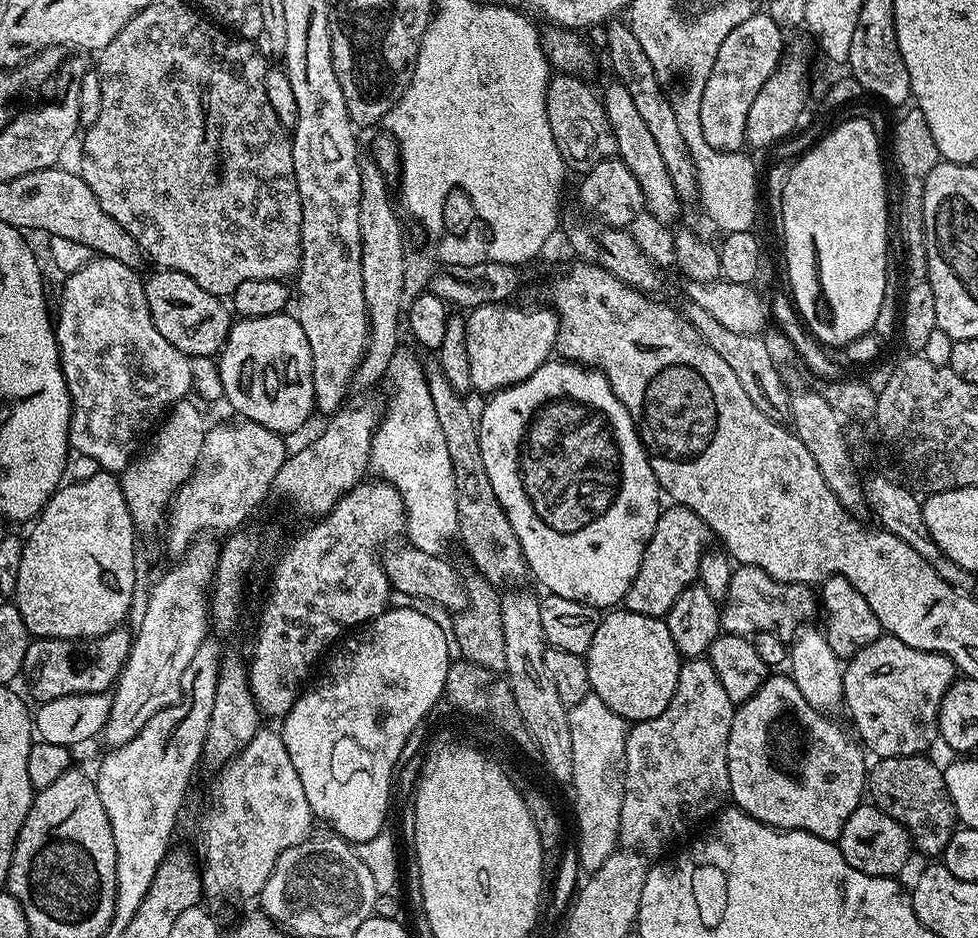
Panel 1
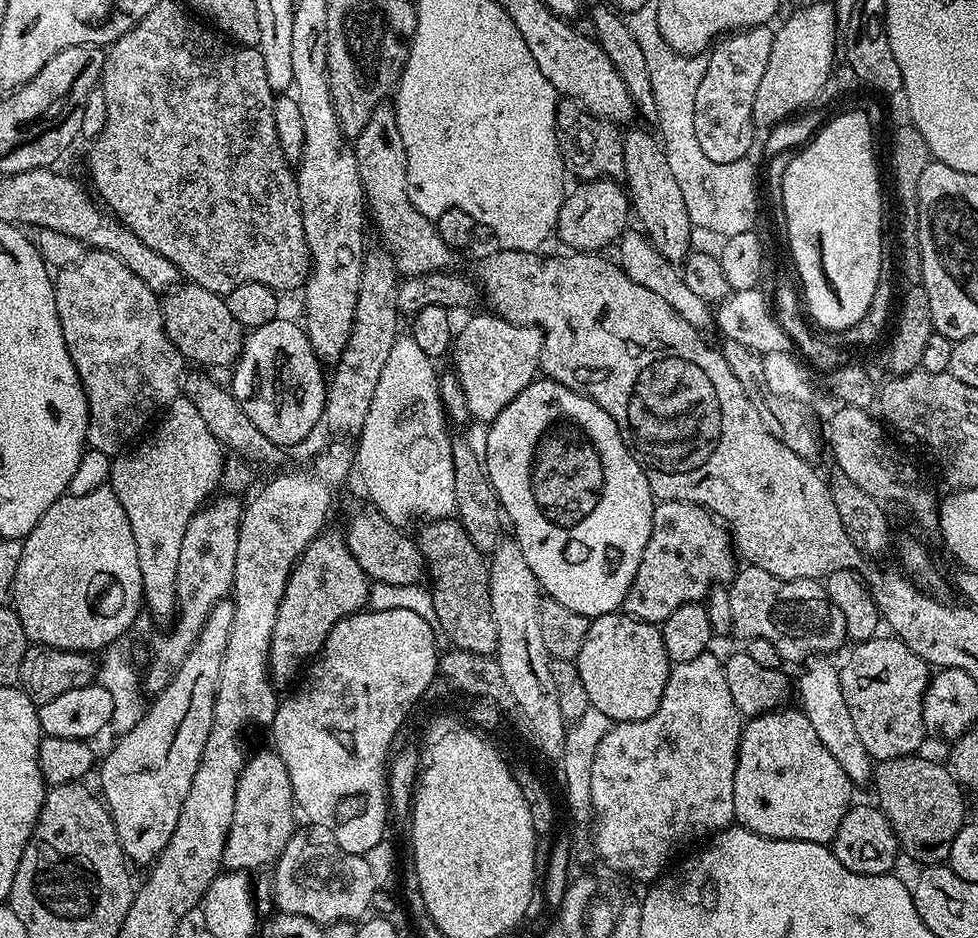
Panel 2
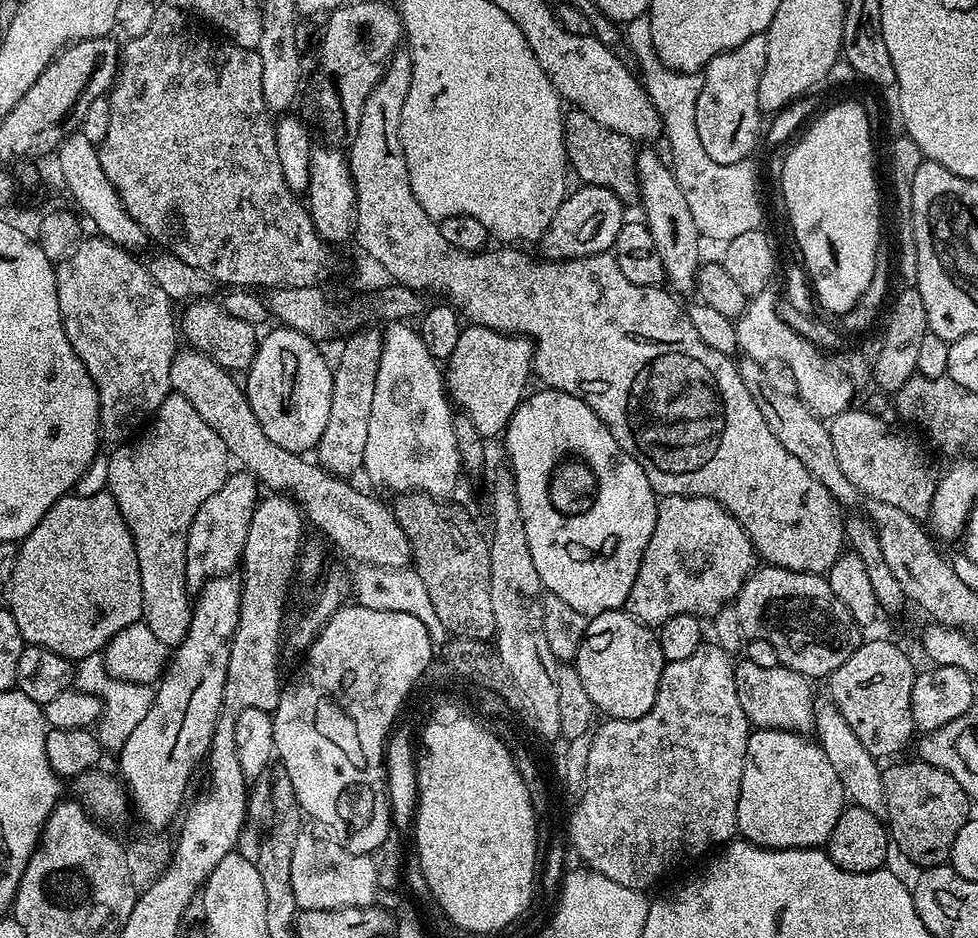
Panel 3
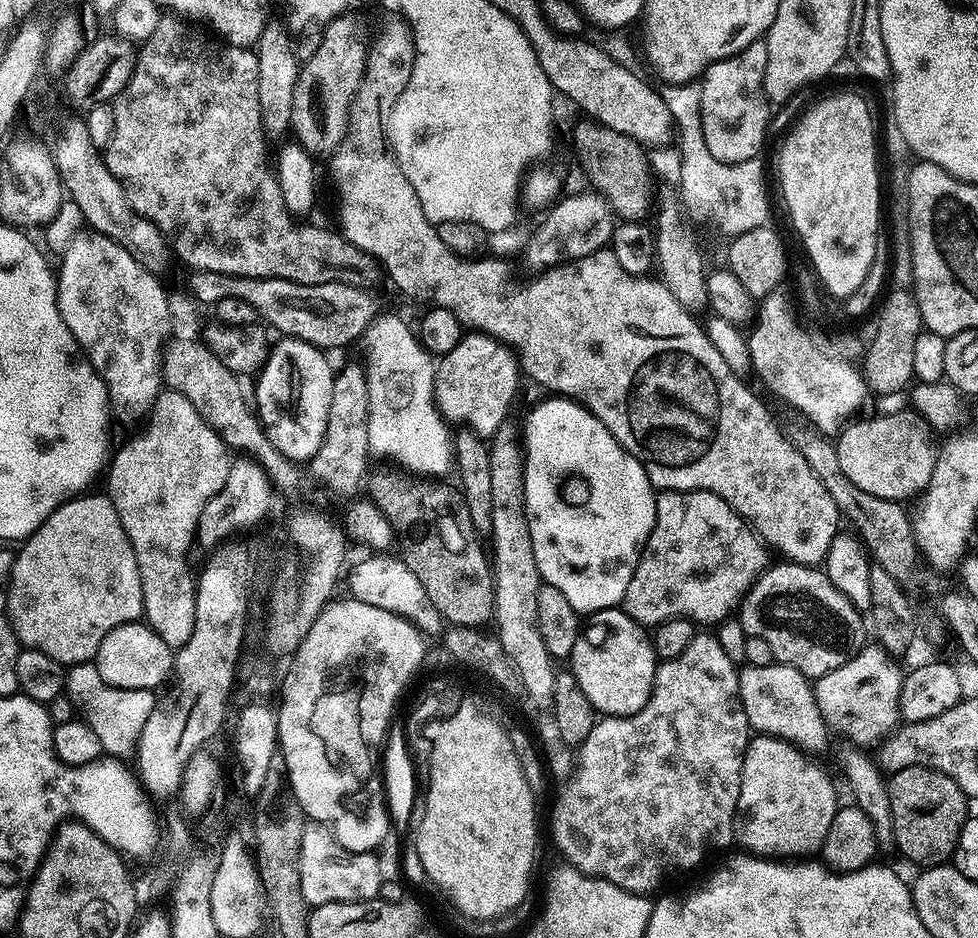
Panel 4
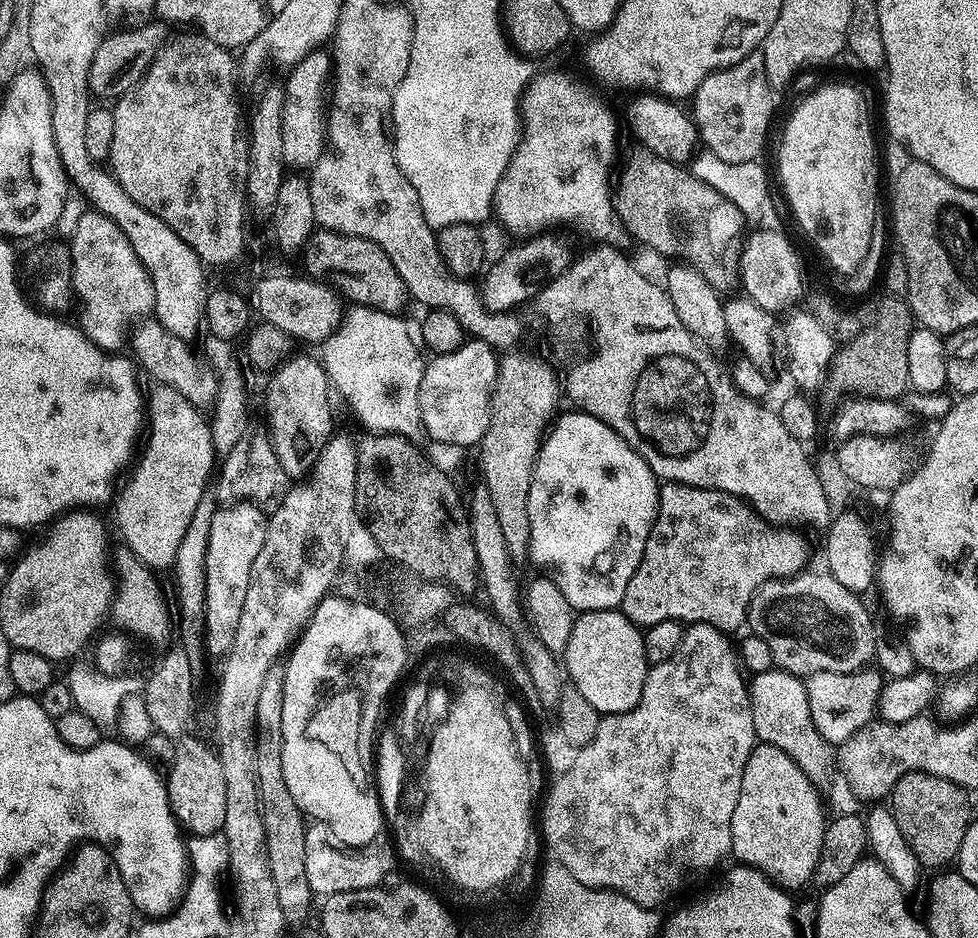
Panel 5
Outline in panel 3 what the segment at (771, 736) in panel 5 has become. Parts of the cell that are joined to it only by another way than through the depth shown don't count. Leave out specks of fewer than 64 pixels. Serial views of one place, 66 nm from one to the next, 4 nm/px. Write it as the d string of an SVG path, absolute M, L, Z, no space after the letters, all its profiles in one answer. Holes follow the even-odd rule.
M741 659L735 665L734 686L738 686L738 702L746 710L749 725L756 728L781 728L787 732L808 734L816 722L814 695L809 677L783 666L754 666L754 662Z

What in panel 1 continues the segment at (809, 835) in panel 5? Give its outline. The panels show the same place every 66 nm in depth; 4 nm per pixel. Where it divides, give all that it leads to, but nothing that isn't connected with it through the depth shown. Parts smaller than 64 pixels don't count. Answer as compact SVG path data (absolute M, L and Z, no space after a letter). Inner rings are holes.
M780 674L769 675L764 681L762 687L748 699L744 704L736 708L736 713L730 726L730 738L726 746L728 755L728 773L730 774L730 800L737 808L741 808L746 814L750 814L758 822L767 824L769 828L777 830L787 830L789 832L809 832L823 840L839 841L842 834L842 826L846 826L846 818L854 814L854 810L865 799L866 796L866 763L864 756L866 752L863 747L851 735L847 736L838 725L832 721L825 713L820 712L806 698L802 696L802 690L793 682L791 675L776 676Z

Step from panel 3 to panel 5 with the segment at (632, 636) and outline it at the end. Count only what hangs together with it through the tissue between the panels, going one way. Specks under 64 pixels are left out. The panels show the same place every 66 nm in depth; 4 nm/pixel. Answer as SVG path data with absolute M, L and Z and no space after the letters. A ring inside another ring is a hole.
M607 608L597 612L579 613L574 622L574 630L570 630L570 642L566 642L566 650L562 653L562 667L567 679L586 697L586 702L594 706L594 710L610 716L629 712L642 698L642 686L650 667L646 658L644 632L619 610Z

